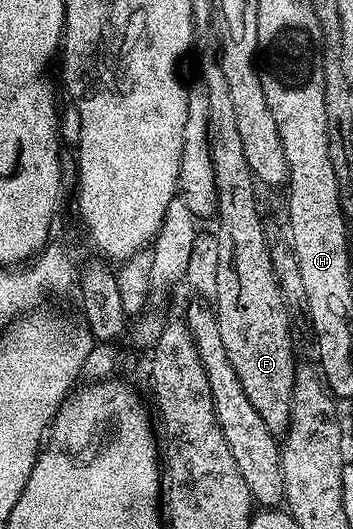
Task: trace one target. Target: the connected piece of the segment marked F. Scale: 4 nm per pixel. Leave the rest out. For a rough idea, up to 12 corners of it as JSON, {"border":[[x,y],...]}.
{"border":[[206,58],[224,352],[260,420],[290,425],[291,311],[220,58]]}

